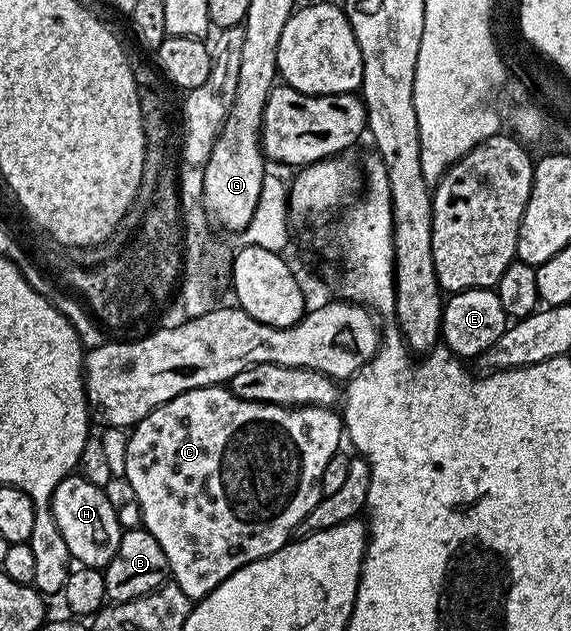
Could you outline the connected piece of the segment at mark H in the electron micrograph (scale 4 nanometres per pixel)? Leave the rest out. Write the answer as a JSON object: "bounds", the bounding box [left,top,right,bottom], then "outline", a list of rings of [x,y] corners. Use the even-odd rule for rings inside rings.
{"bounds":[51,472,123,568],"outline":[[[77,472],[64,478],[55,488],[51,499],[53,523],[63,536],[69,557],[74,563],[104,568],[111,556],[115,556],[115,548],[119,548],[123,527],[117,518],[118,507],[115,502],[113,506],[105,493],[102,487],[91,484]]]}

